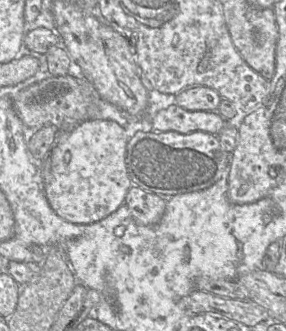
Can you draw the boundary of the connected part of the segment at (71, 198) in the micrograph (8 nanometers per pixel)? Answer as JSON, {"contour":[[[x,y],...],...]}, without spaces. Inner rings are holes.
{"contour":[[[106,119],[84,120],[63,135],[60,135],[60,130],[57,131],[57,142],[45,158],[46,162],[39,162],[39,168],[47,200],[59,217],[74,224],[91,224],[107,217],[124,204],[132,185],[125,162],[128,140],[129,136],[122,126]]]}

